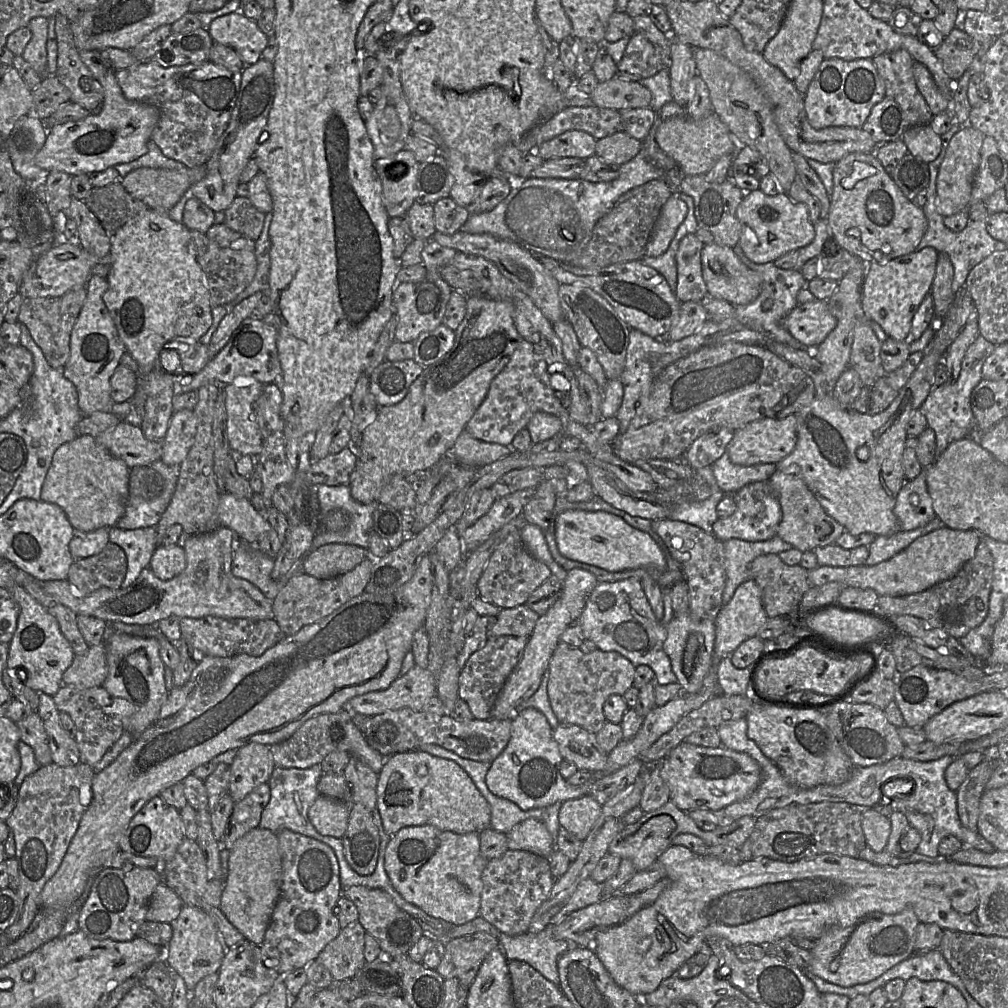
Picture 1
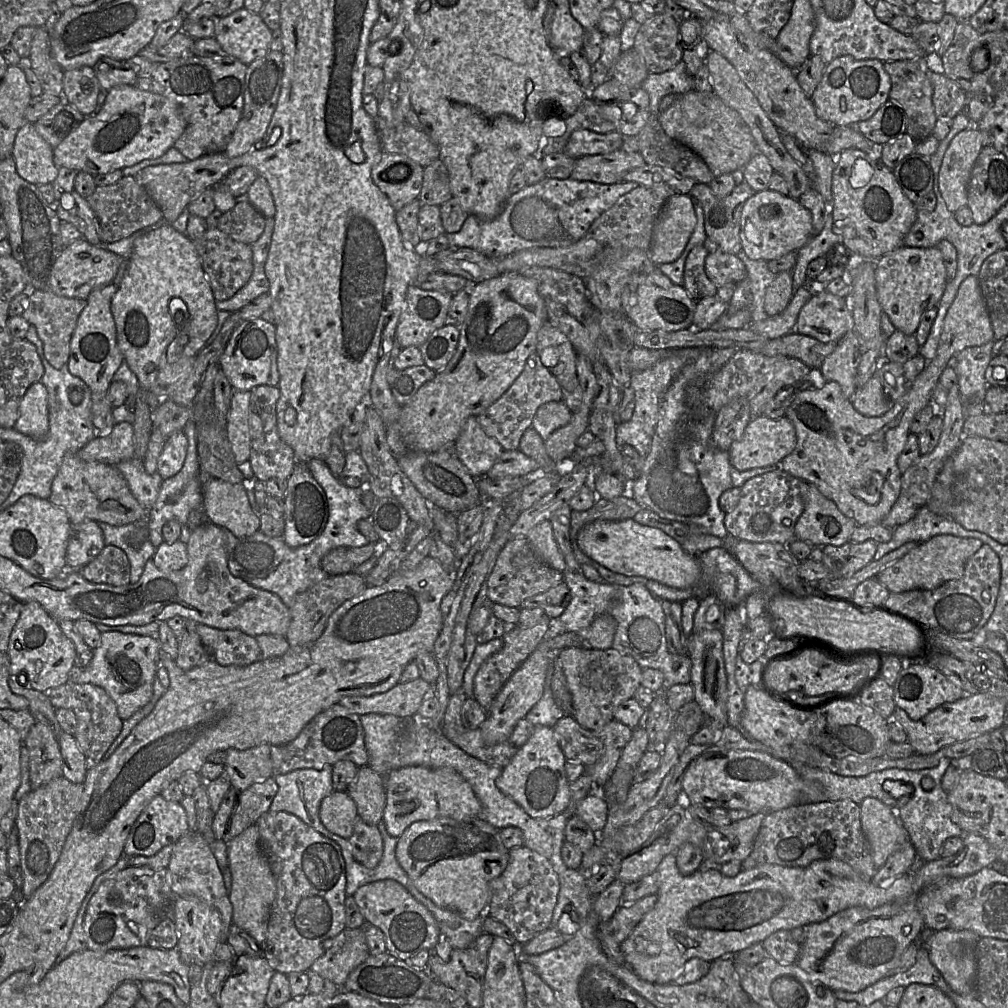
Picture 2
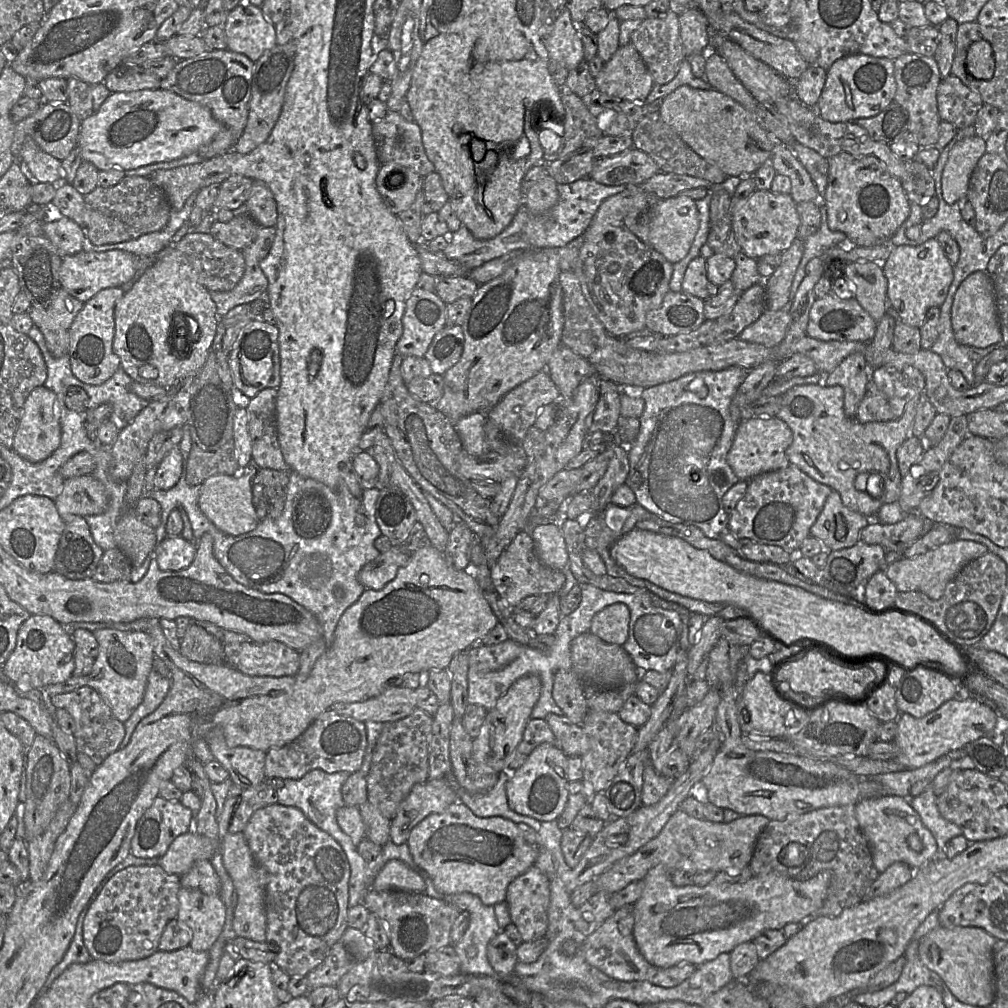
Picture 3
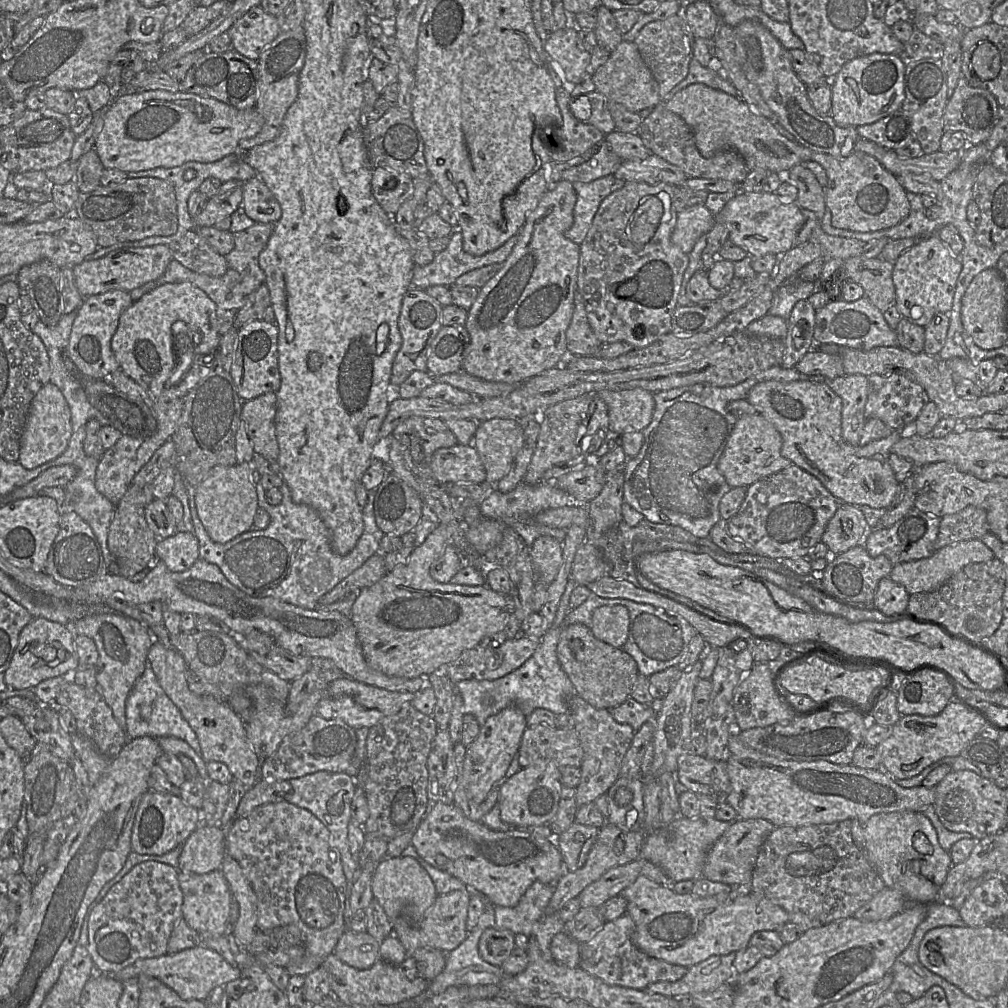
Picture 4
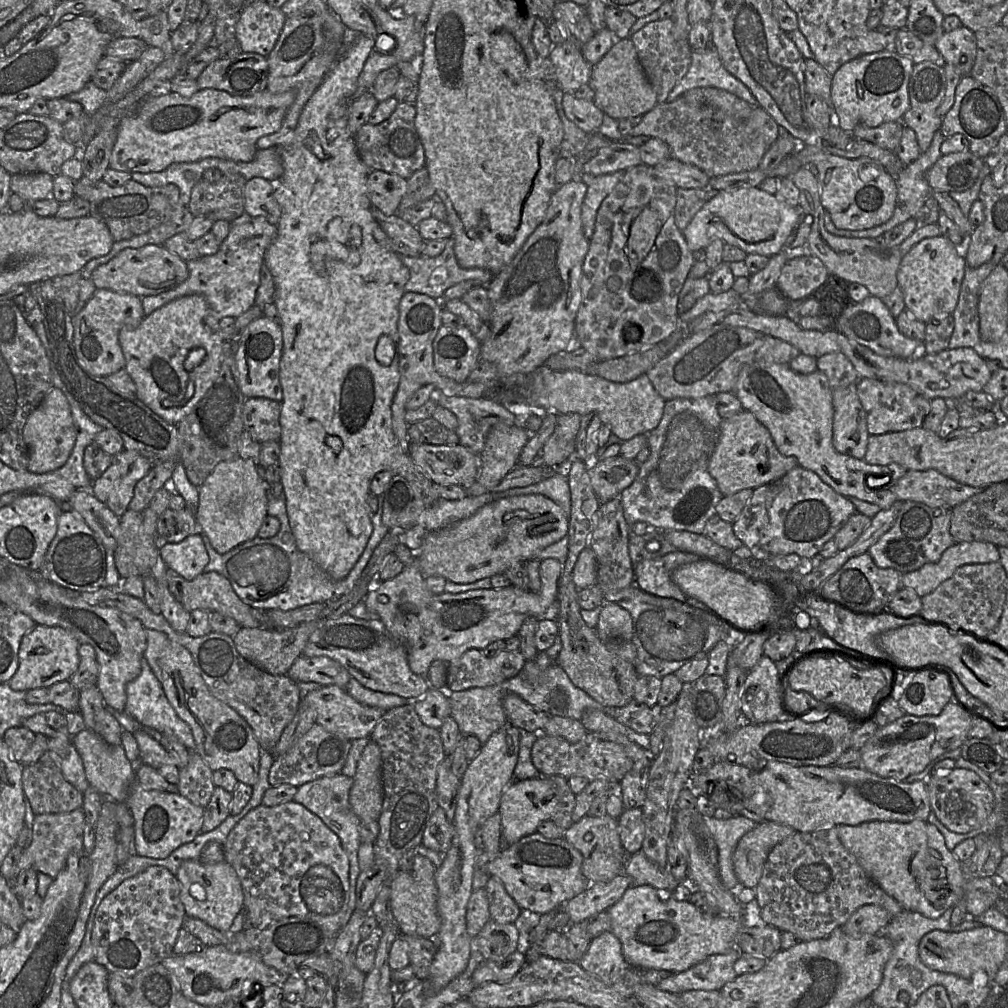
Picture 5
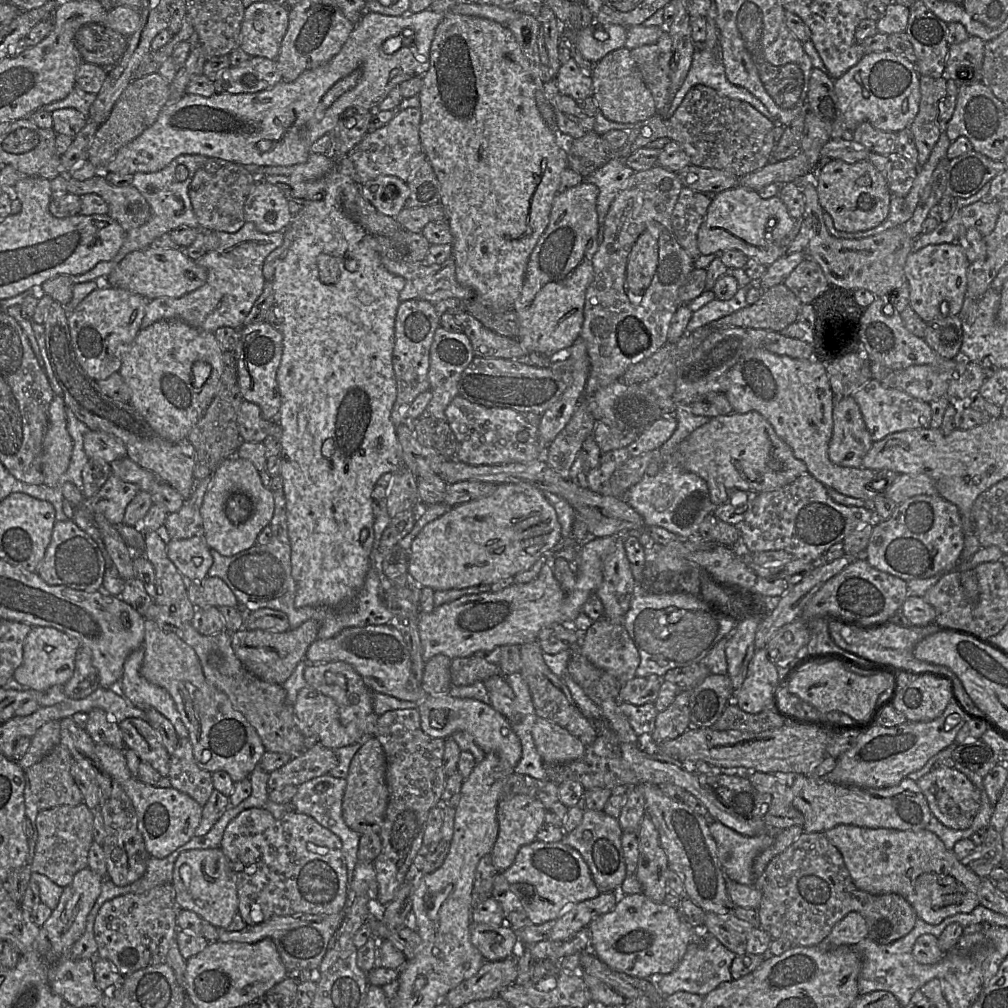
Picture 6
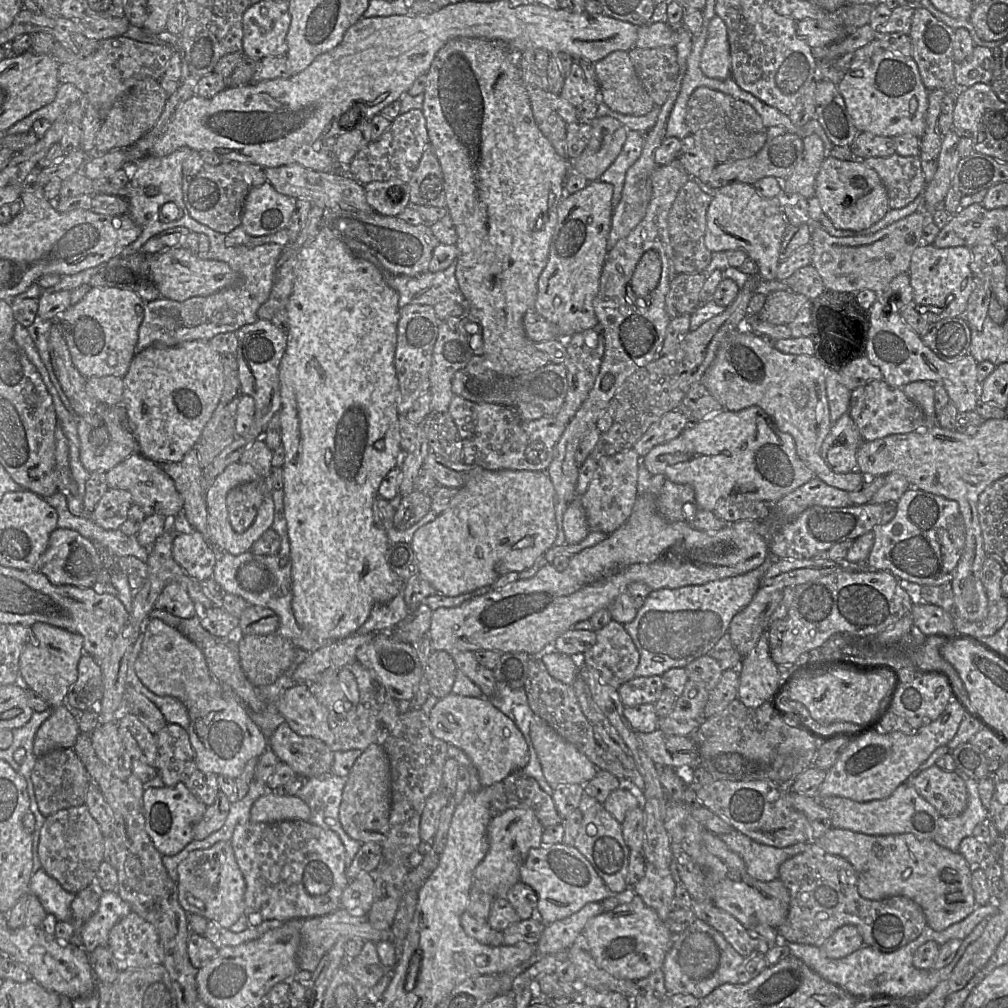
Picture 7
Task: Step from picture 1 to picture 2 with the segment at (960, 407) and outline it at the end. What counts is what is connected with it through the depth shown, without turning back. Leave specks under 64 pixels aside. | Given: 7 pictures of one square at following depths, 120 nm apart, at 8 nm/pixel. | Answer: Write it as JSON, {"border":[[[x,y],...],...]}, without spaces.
{"border":[[[994,341],[968,347],[950,358],[947,366],[958,376],[958,388],[965,419],[983,413],[983,402],[989,386],[985,371],[992,358]]]}

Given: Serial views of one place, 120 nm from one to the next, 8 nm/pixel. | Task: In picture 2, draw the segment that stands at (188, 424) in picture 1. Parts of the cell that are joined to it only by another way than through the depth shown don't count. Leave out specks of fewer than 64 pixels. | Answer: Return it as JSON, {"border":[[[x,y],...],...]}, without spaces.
{"border":[[[176,431],[166,438],[157,461],[157,472],[165,480],[176,475],[183,467],[188,449],[184,431]]]}

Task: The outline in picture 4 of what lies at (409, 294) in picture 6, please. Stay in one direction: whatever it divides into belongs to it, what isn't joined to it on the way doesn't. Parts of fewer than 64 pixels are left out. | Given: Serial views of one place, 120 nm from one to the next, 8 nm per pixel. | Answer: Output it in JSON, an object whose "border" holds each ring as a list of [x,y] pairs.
{"border":[[[459,230],[450,236],[445,250],[435,254],[433,261],[426,265],[416,265],[413,271],[411,288],[425,290],[430,286],[442,285],[450,287],[461,275],[491,264],[503,264],[512,252],[518,234],[508,239],[498,249],[482,256],[473,256],[463,249],[463,237]]]}

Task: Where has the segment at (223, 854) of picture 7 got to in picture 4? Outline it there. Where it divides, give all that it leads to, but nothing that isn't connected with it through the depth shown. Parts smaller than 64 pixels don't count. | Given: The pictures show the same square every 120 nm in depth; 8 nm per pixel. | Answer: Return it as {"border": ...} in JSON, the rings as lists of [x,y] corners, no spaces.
{"border":[[[220,869],[207,874],[178,872],[179,886],[183,893],[182,917],[186,923],[202,936],[224,935],[230,917],[232,892]]]}

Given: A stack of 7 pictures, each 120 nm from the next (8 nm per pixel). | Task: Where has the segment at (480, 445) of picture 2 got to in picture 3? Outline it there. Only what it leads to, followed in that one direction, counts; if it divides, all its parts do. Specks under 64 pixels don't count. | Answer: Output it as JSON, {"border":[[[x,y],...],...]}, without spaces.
{"border":[[[473,412],[454,424],[462,443],[462,449],[470,456],[482,456],[489,451],[484,434],[485,422],[485,413]]]}

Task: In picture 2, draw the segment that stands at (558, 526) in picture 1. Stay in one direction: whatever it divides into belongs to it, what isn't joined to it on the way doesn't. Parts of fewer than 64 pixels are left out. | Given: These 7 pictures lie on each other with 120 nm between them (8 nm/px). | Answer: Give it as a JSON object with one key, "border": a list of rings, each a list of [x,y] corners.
{"border":[[[633,519],[588,523],[577,533],[575,544],[586,556],[612,572],[645,577],[677,589],[696,585],[702,574],[697,556],[685,552],[678,541],[662,530],[641,525]]]}

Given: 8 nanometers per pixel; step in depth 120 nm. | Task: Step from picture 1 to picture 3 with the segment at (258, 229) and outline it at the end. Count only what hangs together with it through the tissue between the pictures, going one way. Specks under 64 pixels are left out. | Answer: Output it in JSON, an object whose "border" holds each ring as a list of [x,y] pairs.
{"border":[[[243,213],[228,222],[215,221],[210,234],[226,246],[242,251],[256,239],[260,227],[248,213]]]}

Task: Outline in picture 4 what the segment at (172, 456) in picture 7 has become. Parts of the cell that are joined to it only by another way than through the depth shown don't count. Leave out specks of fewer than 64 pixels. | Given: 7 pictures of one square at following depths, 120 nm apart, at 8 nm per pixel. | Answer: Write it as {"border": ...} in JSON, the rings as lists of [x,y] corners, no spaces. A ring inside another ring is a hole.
{"border":[[[191,282],[165,283],[144,294],[121,314],[111,349],[120,369],[147,391],[147,400],[160,396],[184,398],[211,368],[220,338],[215,302]],[[177,321],[185,322],[193,332],[201,332],[201,342],[195,346],[192,364],[184,374],[182,369],[177,369],[185,352],[176,351],[180,350],[177,339],[174,344],[172,326]],[[175,354],[180,356],[179,360]]]}

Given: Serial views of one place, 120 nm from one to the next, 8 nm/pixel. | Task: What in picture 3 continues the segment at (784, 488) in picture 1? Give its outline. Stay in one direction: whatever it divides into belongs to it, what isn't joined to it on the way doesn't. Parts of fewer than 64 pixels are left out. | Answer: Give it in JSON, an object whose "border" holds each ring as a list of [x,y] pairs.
{"border":[[[833,490],[811,526],[810,536],[831,551],[849,548],[859,541],[861,530],[869,522],[868,517],[844,506],[839,493]]]}

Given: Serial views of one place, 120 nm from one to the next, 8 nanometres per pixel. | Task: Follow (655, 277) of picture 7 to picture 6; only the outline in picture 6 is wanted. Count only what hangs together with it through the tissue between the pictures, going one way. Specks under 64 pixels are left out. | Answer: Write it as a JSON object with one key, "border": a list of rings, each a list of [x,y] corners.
{"border":[[[645,230],[636,240],[628,257],[626,285],[628,290],[641,295],[651,284],[658,262],[658,240]]]}

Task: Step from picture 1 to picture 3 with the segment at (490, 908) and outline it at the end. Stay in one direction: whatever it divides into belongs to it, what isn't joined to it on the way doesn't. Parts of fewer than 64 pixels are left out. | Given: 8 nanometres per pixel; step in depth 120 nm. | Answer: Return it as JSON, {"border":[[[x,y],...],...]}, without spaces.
{"border":[[[535,865],[508,885],[505,902],[524,942],[545,937],[550,887],[548,878]]]}

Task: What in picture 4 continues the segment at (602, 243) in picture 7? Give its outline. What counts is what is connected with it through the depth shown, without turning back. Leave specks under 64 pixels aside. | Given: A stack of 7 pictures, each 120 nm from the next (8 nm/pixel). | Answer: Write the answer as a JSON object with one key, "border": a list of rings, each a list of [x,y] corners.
{"border":[[[561,180],[555,185],[551,185],[549,190],[539,201],[536,209],[527,214],[526,221],[518,234],[517,242],[512,249],[511,254],[502,264],[502,267],[498,273],[494,275],[482,288],[479,289],[479,293],[475,302],[468,310],[465,328],[469,333],[469,343],[464,351],[464,358],[461,366],[461,370],[463,372],[486,381],[523,383],[526,380],[537,376],[546,370],[560,365],[563,360],[566,360],[568,357],[566,348],[566,331],[569,327],[574,311],[574,296],[577,292],[580,245],[569,240],[566,237],[566,232],[571,228],[574,221],[573,210],[576,199],[577,197],[572,182]]]}

